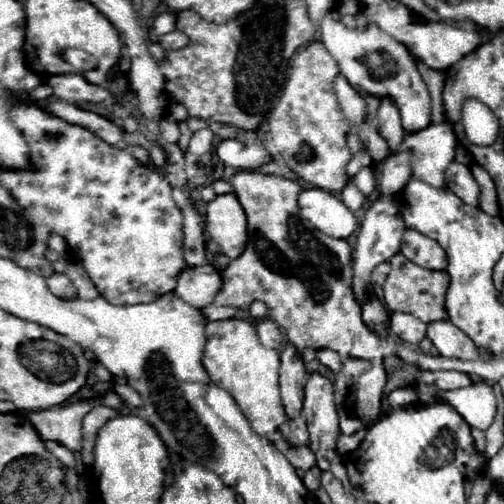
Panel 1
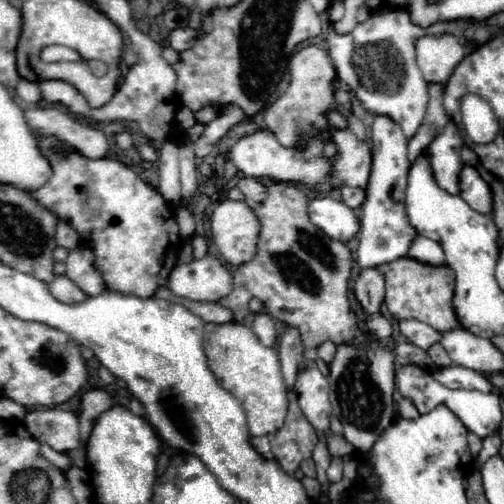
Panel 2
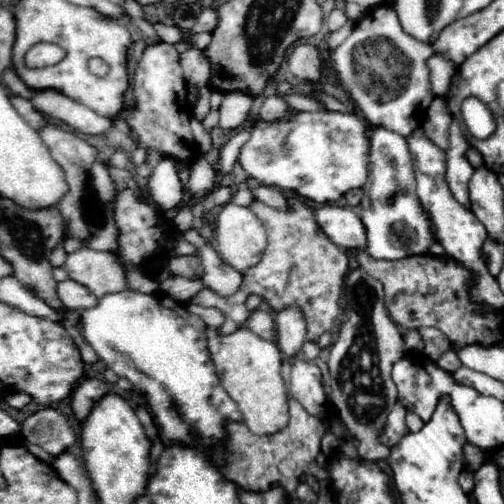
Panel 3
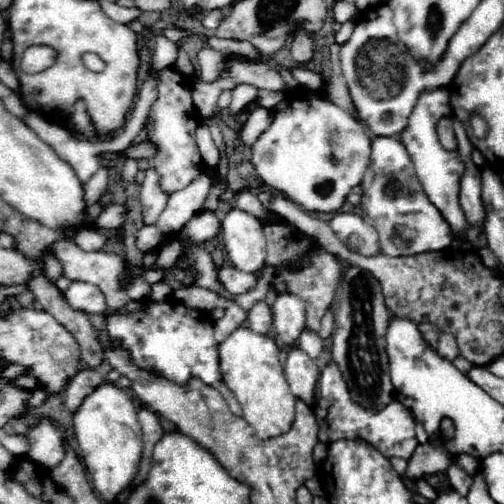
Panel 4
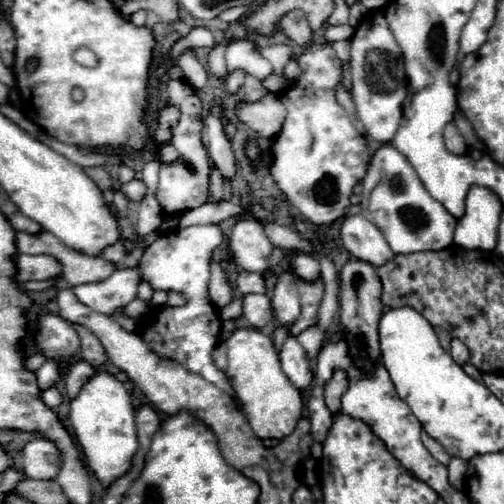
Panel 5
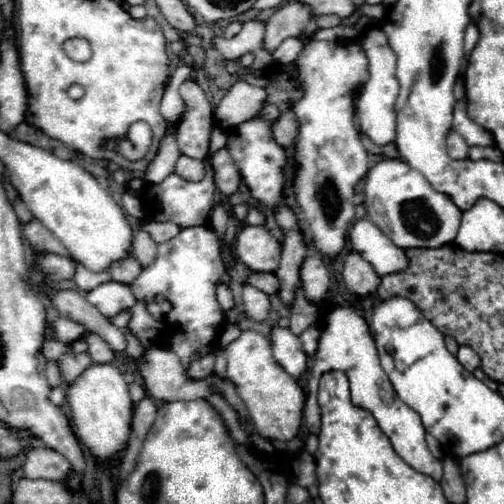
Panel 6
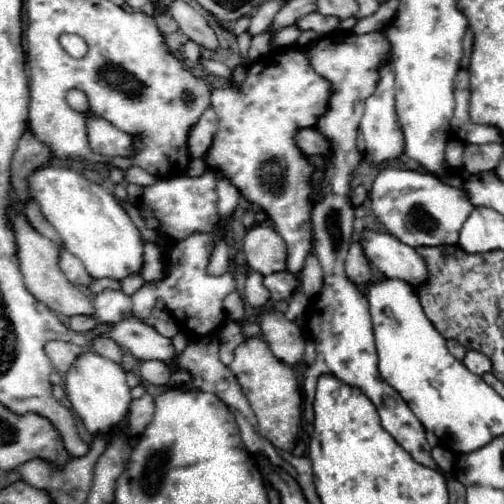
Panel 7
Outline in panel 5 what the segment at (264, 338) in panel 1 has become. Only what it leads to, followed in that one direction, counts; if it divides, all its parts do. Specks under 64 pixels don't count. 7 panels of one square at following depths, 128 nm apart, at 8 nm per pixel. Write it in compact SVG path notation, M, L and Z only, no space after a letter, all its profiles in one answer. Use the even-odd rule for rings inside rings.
M246 294L244 296L244 314L254 328L262 328L272 320L272 306L266 294Z

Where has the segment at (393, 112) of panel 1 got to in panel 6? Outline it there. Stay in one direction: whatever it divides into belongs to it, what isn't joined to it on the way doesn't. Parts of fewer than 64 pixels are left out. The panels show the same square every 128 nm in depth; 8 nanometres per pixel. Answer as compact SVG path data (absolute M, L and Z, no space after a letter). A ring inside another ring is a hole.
M402 158L380 160L364 180L364 206L368 220L374 222L398 248L440 248L454 242L462 212L454 202L436 192L428 180L412 170Z

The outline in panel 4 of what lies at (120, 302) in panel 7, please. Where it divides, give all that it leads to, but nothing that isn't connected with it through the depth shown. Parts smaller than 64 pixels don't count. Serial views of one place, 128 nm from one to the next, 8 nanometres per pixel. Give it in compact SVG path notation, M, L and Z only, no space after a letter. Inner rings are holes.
M178 238L168 240L168 242L160 248L160 254L158 254L158 260L156 260L156 268L170 270L170 268L180 260L182 250L184 250L184 246L180 244L180 240L178 240ZM72 282L68 286L68 290L64 292L64 298L76 310L82 310L82 312L88 312L88 314L104 314L106 312L104 294L92 284Z

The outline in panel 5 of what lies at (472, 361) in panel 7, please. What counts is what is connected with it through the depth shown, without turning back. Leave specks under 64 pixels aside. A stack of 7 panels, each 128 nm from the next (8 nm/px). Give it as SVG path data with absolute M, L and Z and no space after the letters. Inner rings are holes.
M452 338L452 342L450 342L450 356L462 366L464 362L468 362L468 348L460 340Z

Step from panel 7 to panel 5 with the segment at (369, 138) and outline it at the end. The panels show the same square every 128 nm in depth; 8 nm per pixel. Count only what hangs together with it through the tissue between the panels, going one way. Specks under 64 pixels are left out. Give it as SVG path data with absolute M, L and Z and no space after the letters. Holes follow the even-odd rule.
M374 12L368 20L364 20L354 36L350 48L350 74L352 74L352 100L356 104L356 114L364 124L368 136L386 144L394 138L400 120L402 106L408 96L406 92L406 74L404 74L404 56L400 46L396 44L388 22L382 12Z

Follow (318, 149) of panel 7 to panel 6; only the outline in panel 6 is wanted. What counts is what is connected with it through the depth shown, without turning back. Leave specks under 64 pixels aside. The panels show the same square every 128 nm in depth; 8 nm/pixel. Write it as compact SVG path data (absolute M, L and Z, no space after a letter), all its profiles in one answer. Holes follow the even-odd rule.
M292 110L282 112L278 116L278 120L272 122L272 134L274 140L284 146L284 148L292 148L294 140L296 140L296 116Z

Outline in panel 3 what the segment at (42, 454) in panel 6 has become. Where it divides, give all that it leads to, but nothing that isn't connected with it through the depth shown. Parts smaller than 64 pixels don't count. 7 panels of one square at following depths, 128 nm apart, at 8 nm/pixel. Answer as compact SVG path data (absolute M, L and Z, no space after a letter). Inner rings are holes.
M44 408L34 412L22 422L22 438L30 444L42 446L48 454L58 456L76 442L68 416L56 408Z

